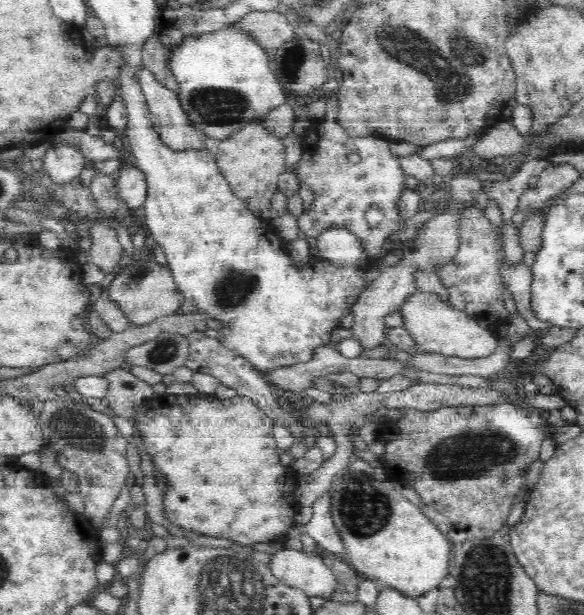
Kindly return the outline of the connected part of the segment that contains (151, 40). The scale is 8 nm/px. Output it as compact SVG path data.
M156 33L152 34L142 46L142 62L154 77L178 96L176 77L169 68L169 46L164 46Z

